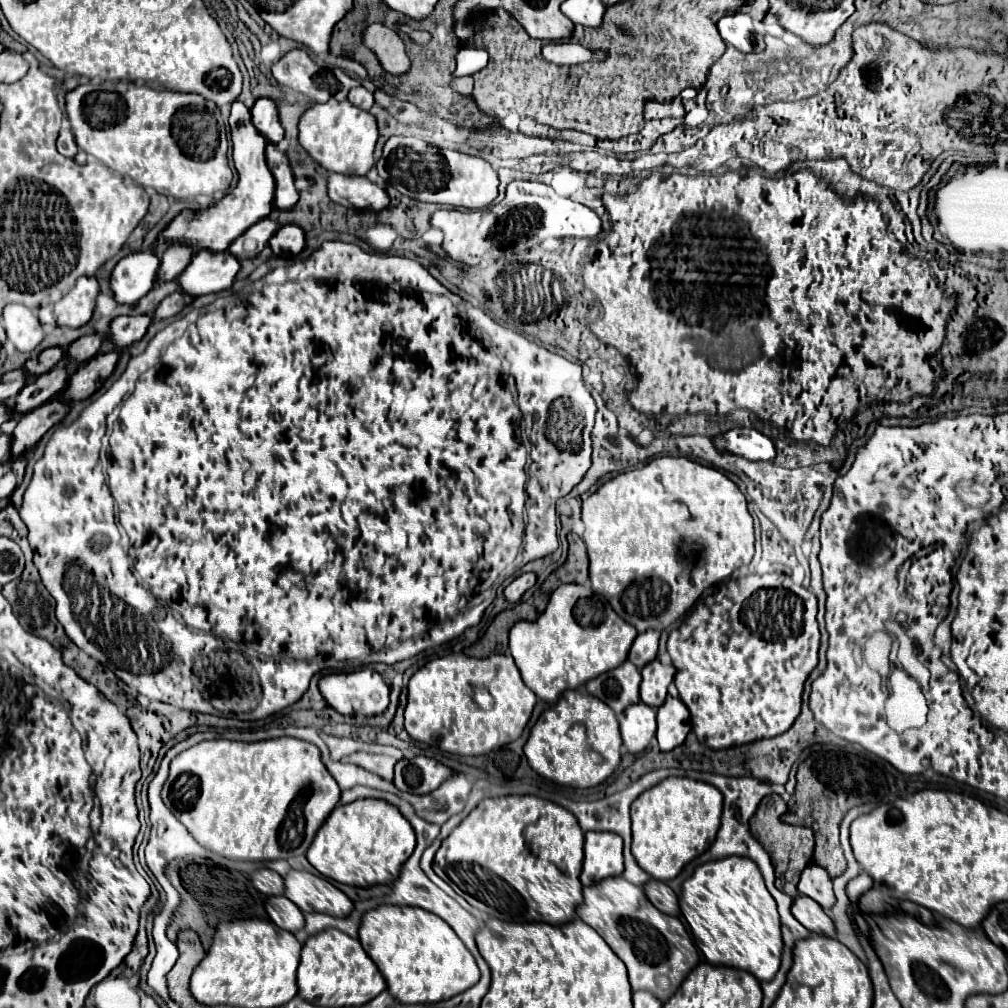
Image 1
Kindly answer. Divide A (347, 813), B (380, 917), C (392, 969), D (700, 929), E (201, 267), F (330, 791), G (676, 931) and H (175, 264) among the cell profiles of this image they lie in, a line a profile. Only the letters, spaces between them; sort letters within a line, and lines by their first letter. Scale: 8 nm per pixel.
A
B C
D
E
F
G
H

